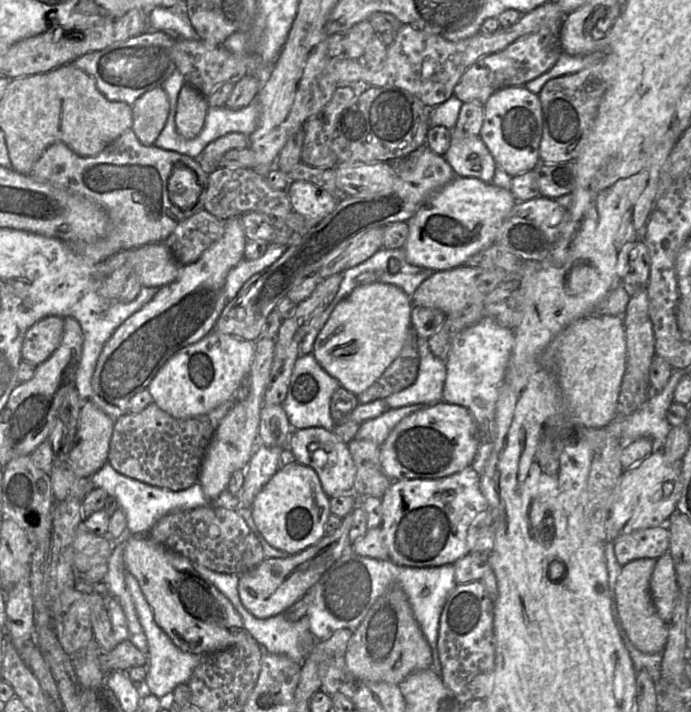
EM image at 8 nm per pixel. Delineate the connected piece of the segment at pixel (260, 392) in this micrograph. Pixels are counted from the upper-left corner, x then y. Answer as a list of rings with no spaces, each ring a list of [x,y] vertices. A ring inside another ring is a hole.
[[[259,337],[254,345],[255,356],[250,369],[248,396],[245,400],[236,403],[223,417],[210,440],[201,464],[198,481],[205,496],[210,500],[216,499],[227,489],[234,471],[241,470],[245,476],[245,470],[256,446],[259,445],[260,412],[264,403],[264,394],[271,372],[276,342],[275,339]]]

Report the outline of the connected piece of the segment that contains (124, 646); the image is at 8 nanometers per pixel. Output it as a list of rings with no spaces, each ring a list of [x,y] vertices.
[[[126,639],[110,652],[100,653],[99,664],[104,671],[126,671],[134,666],[146,666],[148,655],[142,653],[129,639]]]

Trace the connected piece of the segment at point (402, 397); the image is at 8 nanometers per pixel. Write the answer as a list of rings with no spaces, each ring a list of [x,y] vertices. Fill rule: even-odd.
[[[417,338],[417,348],[420,357],[417,378],[411,386],[384,399],[389,408],[429,406],[442,401],[446,379],[445,361],[432,354],[428,339]]]

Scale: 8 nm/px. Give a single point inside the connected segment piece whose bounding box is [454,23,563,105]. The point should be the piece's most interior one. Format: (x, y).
(530, 56)

